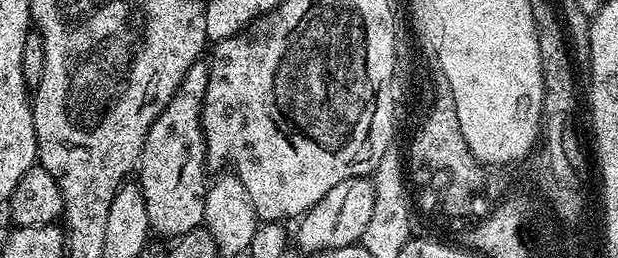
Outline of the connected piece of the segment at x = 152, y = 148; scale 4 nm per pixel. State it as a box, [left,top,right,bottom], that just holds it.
[137,61,209,241]

